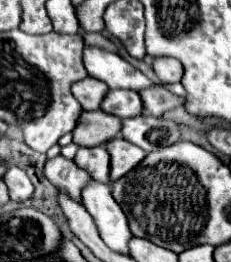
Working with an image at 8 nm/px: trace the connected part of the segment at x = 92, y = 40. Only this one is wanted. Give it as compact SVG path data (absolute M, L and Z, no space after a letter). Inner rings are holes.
M92 33L92 35L84 35L84 43L90 45L90 47L102 47L102 49L108 49L108 51L114 51L118 53L118 47L106 39L102 33Z

